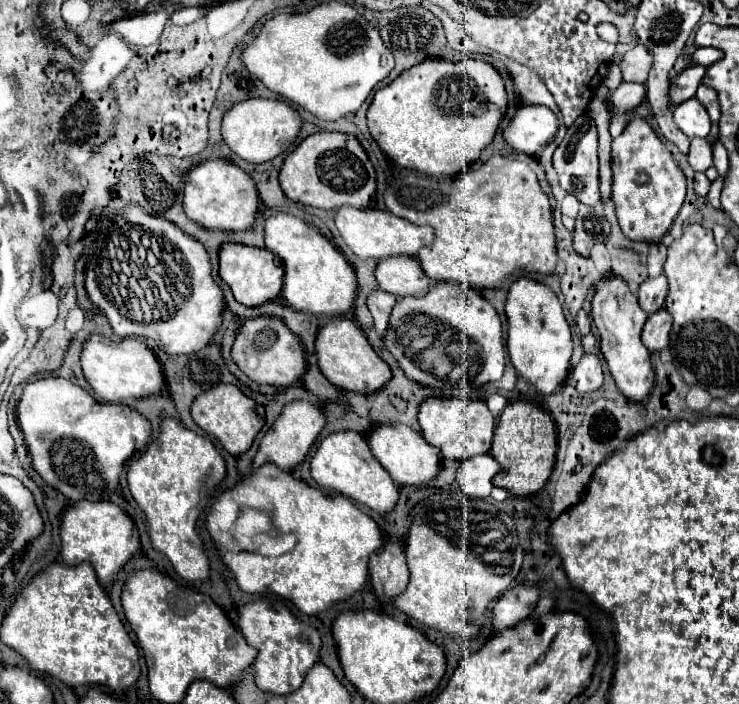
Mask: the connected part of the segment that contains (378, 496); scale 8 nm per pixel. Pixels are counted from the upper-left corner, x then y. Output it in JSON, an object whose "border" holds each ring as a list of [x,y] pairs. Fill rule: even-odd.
{"border":[[[342,430],[328,434],[320,444],[310,462],[312,478],[324,486],[340,492],[346,498],[352,498],[376,512],[392,512],[398,502],[398,486],[392,476],[382,468],[382,464],[372,456],[368,442],[362,434]]]}

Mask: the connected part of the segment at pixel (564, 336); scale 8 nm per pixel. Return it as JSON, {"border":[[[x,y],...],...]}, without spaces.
{"border":[[[518,278],[508,292],[506,316],[508,316],[506,344],[516,372],[530,384],[534,384],[542,396],[558,392],[558,388],[566,382],[566,376],[570,372],[572,336],[556,294],[544,284],[532,282],[528,278]]]}

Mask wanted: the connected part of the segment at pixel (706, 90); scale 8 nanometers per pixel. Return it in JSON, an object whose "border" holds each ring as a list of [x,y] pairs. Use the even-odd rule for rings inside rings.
{"border":[[[700,84],[698,86],[698,92],[696,92],[696,98],[706,104],[706,110],[712,118],[712,122],[718,122],[720,120],[720,104],[718,104],[718,96],[716,96],[716,90],[712,90],[710,86],[706,84]]]}

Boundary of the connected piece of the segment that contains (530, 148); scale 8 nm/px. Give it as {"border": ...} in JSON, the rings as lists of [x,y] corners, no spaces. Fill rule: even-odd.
{"border":[[[520,106],[504,130],[504,140],[518,152],[536,154],[546,148],[558,132],[558,118],[546,106]]]}

